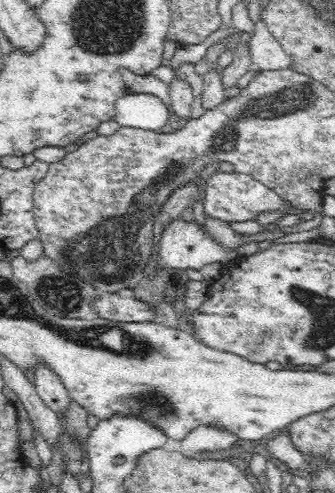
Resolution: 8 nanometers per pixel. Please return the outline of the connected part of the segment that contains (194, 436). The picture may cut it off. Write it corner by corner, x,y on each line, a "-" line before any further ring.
196,426
187,431
183,438
170,440
165,446
181,451
191,457
201,457
202,454
228,450
229,444
235,444
239,438
226,430
214,426

